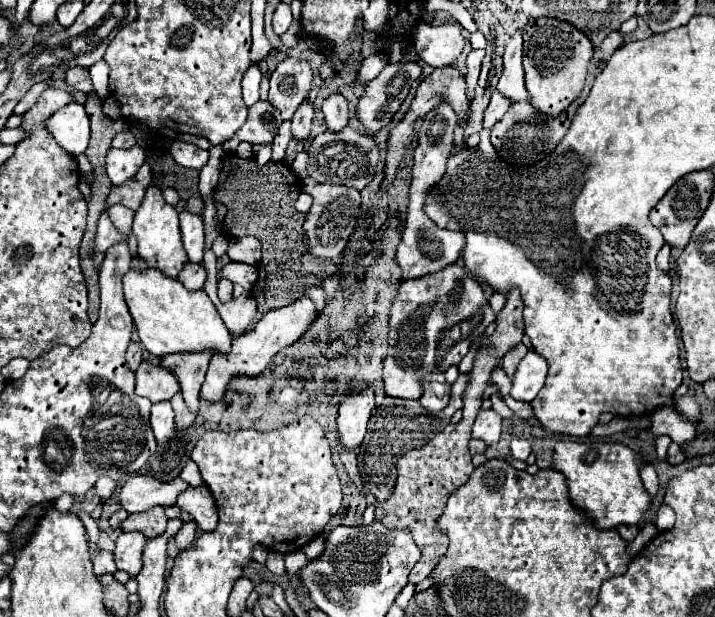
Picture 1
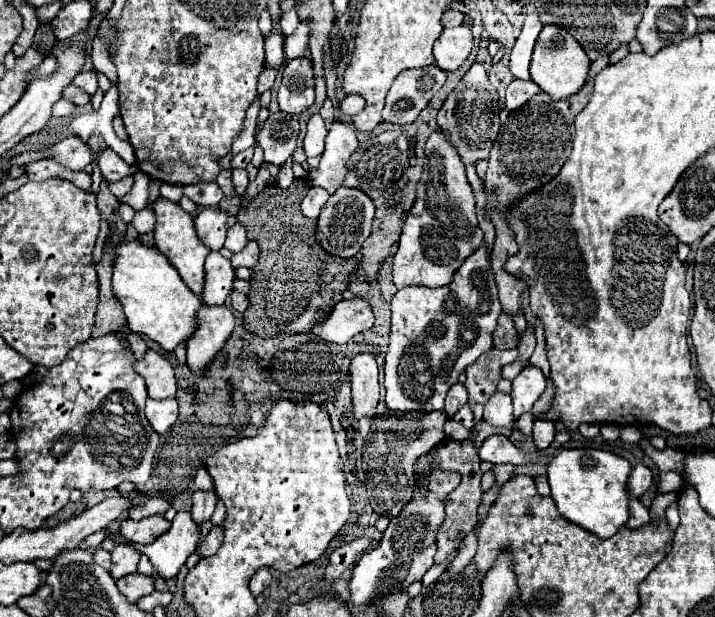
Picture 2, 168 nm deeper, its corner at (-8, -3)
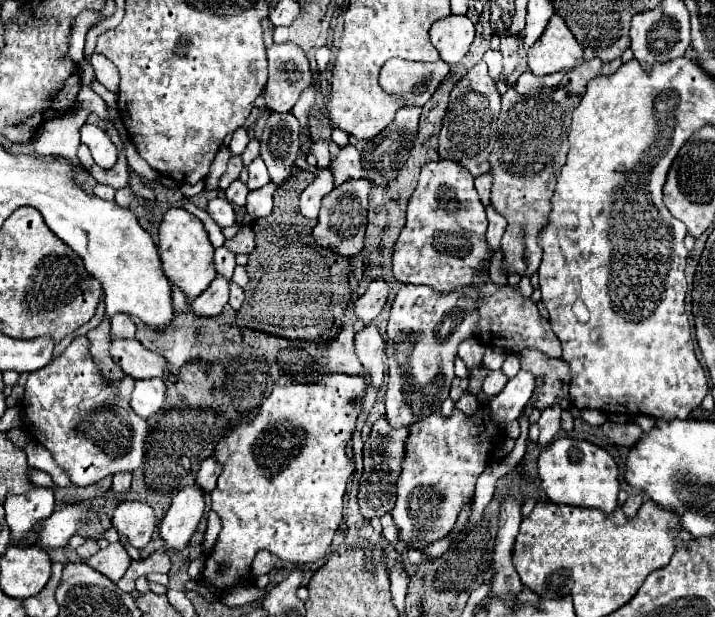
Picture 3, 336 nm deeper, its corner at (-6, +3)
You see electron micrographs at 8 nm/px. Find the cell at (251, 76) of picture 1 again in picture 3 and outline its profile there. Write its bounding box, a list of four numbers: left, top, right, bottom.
[230,127,248,155]

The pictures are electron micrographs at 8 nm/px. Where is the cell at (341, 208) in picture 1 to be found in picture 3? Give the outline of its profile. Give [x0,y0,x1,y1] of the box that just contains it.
[312,179,370,257]

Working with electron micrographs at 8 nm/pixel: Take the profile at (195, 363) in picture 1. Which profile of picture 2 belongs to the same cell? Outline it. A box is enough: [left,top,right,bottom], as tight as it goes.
[188,305,234,375]

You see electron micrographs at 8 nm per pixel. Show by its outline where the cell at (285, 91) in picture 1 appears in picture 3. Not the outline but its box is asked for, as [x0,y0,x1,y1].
[266,43,312,113]

